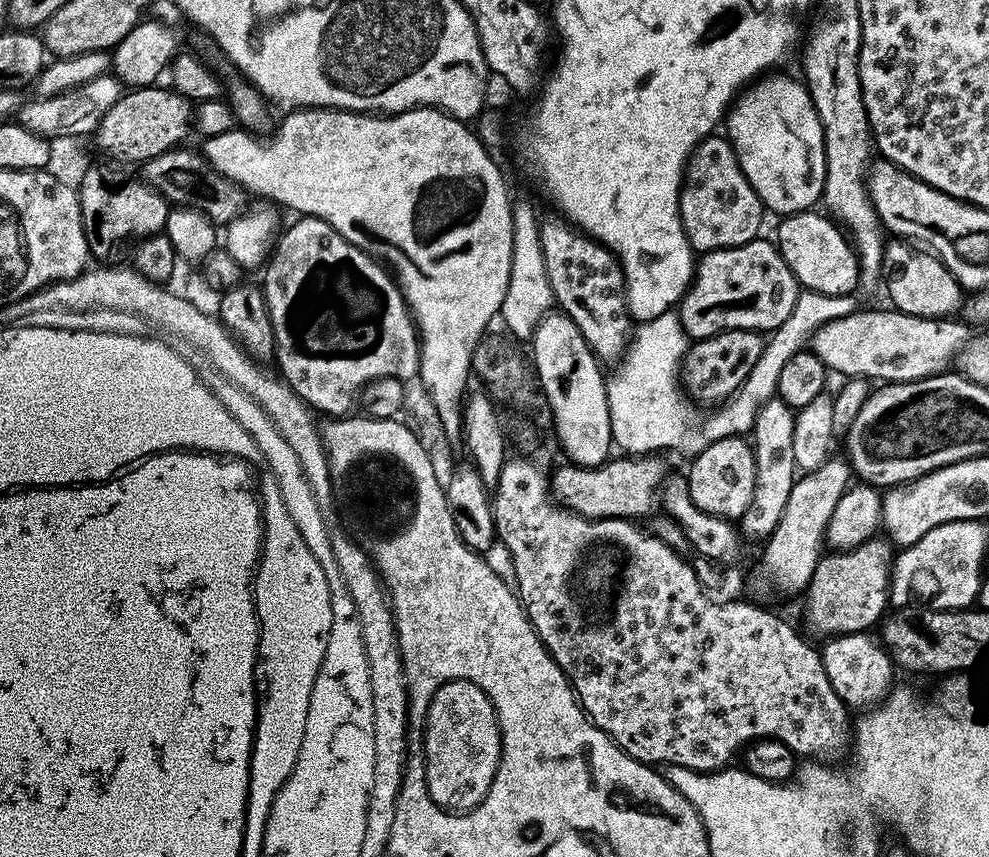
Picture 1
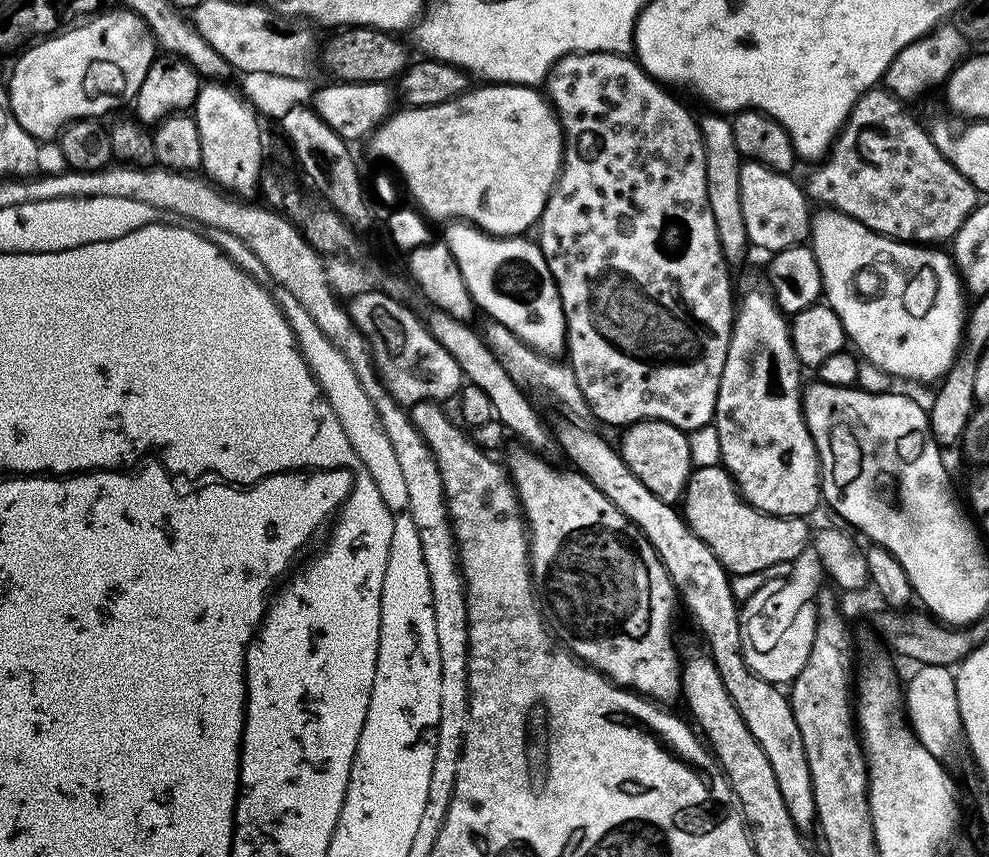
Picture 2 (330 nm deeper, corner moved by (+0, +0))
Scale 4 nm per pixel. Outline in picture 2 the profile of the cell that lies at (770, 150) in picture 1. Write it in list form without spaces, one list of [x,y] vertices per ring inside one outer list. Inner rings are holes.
[[[820,210],[820,213],[813,215],[810,220],[810,247],[814,258],[820,267],[820,277],[824,283],[822,292],[826,297],[826,302],[834,310],[834,314],[838,314],[838,318],[844,327],[844,335],[849,341],[856,343],[855,351],[867,363],[874,367],[881,368],[893,378],[901,376],[904,380],[921,380],[922,383],[928,384],[931,380],[940,382],[952,368],[952,364],[959,354],[961,340],[964,336],[964,326],[966,319],[966,305],[964,306],[964,296],[966,297],[966,289],[961,281],[961,276],[957,271],[953,259],[947,251],[937,250],[932,246],[921,246],[903,240],[891,240],[889,236],[880,236],[874,230],[870,230],[862,222],[858,222],[854,218],[850,218],[846,214],[835,210]]]

